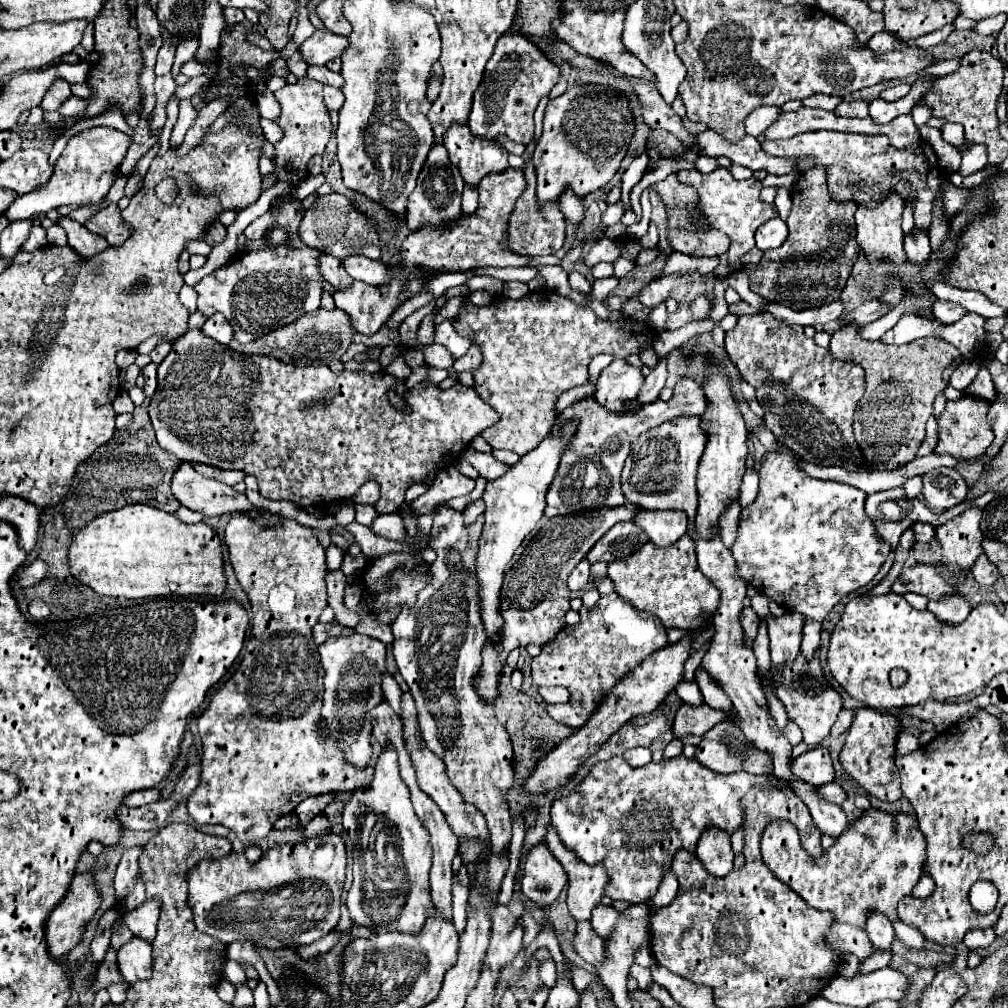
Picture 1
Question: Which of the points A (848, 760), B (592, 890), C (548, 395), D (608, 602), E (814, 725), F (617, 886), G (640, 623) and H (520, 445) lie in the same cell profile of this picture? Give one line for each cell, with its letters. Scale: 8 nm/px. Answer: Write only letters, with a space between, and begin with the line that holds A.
A
B
C H
D G
E
F

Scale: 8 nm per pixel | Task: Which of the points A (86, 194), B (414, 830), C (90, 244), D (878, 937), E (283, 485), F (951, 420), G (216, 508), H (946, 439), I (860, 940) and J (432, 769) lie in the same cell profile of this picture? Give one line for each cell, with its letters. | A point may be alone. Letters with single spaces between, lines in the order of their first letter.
A
B
C
D
E
F H
G
I
J

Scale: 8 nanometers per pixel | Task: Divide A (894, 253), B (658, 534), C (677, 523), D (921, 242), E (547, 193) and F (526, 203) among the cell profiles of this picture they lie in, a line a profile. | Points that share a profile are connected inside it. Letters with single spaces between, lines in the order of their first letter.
A
B C
D
E
F

